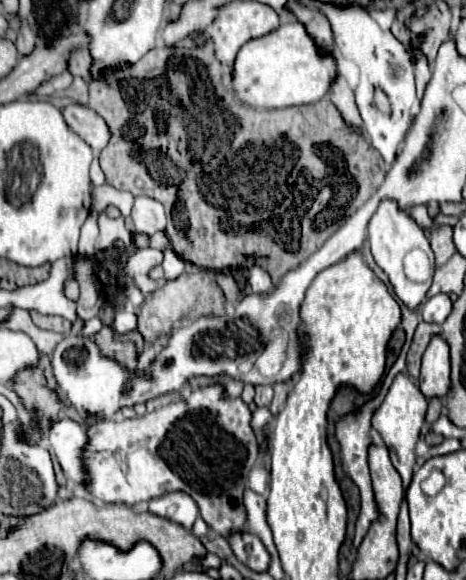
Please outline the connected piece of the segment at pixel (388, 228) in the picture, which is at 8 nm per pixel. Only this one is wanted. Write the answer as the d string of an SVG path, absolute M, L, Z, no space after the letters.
M380 202L376 214L368 224L368 244L376 264L388 274L394 296L406 308L416 310L424 302L424 296L432 286L432 276L436 270L434 252L422 228L410 218L408 212L398 210L394 202Z

